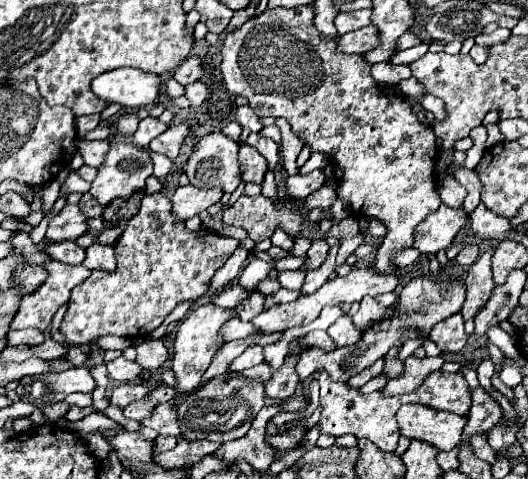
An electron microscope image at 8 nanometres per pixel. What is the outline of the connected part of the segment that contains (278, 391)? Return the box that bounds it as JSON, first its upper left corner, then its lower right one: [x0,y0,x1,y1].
[265,338,307,398]

